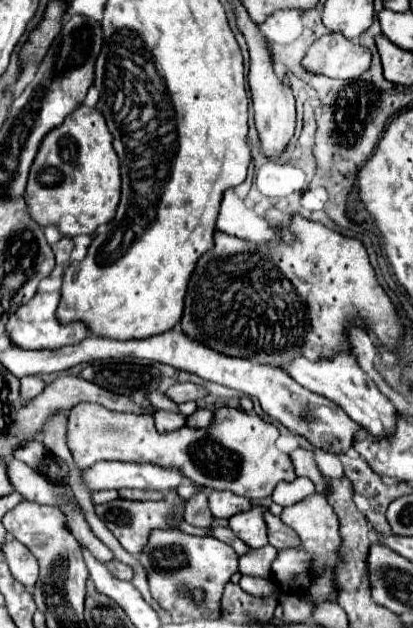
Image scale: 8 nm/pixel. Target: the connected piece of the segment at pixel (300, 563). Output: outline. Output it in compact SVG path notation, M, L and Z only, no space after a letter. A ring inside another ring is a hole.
M313 494L313 496L301 500L293 506L283 508L281 520L299 534L301 546L277 552L277 558L271 564L273 580L277 580L281 590L287 592L287 594L291 594L291 592L303 594L307 590L307 586L311 584L311 580L315 576L319 576L321 568L325 568L325 566L335 568L337 566L337 548L339 548L339 542L341 542L337 516L335 516L333 508L329 506L329 502L325 500L325 496ZM291 584L295 584L295 588L291 588Z

